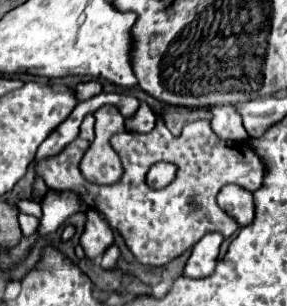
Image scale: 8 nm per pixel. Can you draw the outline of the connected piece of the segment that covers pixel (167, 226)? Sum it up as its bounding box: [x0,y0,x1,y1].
[35,115,265,265]

